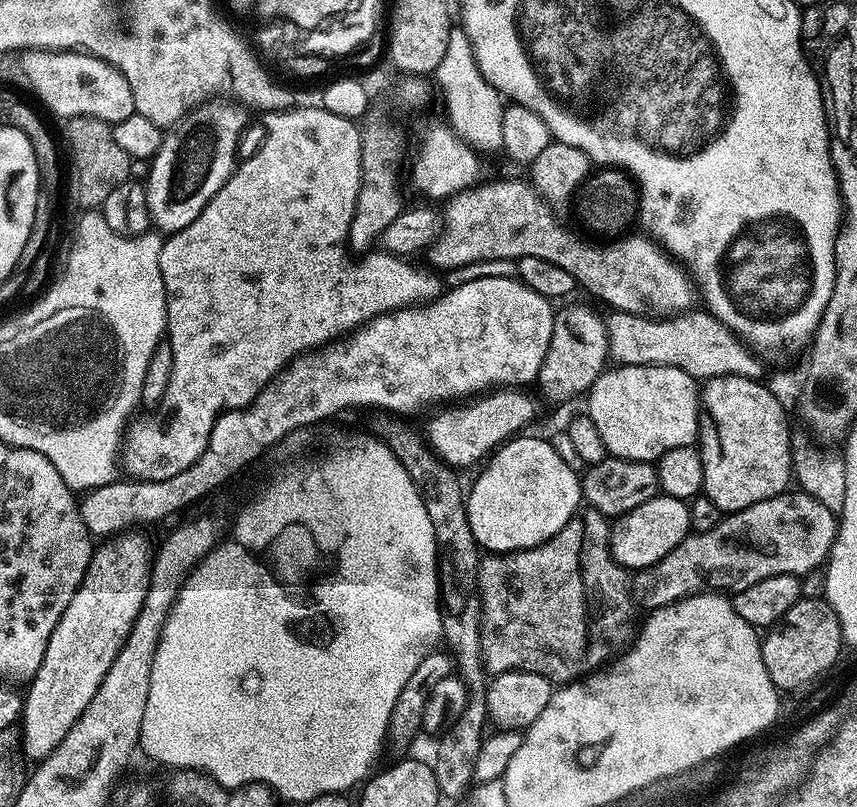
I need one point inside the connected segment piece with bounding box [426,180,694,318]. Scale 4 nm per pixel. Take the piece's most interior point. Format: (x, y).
(504, 220)

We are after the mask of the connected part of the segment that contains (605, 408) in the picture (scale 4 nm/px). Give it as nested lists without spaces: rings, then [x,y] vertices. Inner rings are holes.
[[[622,364],[609,367],[592,383],[586,399],[586,415],[592,419],[594,426],[598,426],[598,435],[602,442],[606,442],[609,456],[617,456],[623,460],[655,462],[662,454],[666,454],[666,450],[674,450],[674,446],[695,445],[700,435],[702,409],[697,381],[674,366]]]

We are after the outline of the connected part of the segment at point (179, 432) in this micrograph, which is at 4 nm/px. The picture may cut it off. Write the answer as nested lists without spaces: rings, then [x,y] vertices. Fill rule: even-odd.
[[[293,106],[282,112],[269,112],[263,117],[264,124],[268,127],[268,137],[260,144],[260,149],[253,156],[248,156],[239,161],[235,172],[220,187],[218,194],[210,198],[210,202],[182,230],[171,233],[164,240],[162,254],[160,255],[160,269],[162,282],[168,295],[168,327],[166,339],[173,346],[173,370],[170,371],[169,385],[166,386],[162,399],[164,406],[164,420],[160,416],[137,415],[125,427],[122,433],[122,443],[118,451],[118,460],[129,477],[133,480],[169,480],[174,474],[182,474],[186,466],[194,466],[200,455],[205,452],[210,442],[210,430],[214,430],[214,422],[223,412],[234,408],[244,408],[251,402],[269,381],[273,379],[289,364],[294,357],[302,352],[315,350],[345,334],[361,324],[366,324],[383,312],[395,312],[398,308],[407,308],[417,302],[431,302],[441,295],[442,280],[431,271],[423,272],[415,268],[407,259],[393,256],[383,250],[372,250],[361,255],[356,260],[350,257],[348,231],[350,222],[354,218],[354,206],[360,189],[360,143],[361,129],[353,121],[338,118],[338,114],[330,114],[330,110],[319,106],[313,108],[299,108]]]

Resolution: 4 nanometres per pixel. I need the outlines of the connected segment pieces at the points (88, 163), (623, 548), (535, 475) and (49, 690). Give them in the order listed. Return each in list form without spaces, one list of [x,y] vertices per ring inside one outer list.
[[[69,116],[63,121],[64,144],[68,147],[68,196],[80,210],[96,210],[106,202],[114,186],[129,179],[132,157],[118,146],[113,125],[89,116]]]
[[[657,494],[650,498],[650,502],[642,502],[642,506],[634,506],[634,510],[615,517],[610,524],[612,556],[626,570],[654,566],[654,562],[666,558],[666,554],[670,554],[678,542],[690,535],[692,519],[688,510],[689,505],[685,501]]]
[[[528,435],[505,440],[487,457],[480,477],[467,489],[470,530],[474,530],[474,538],[485,553],[538,546],[558,534],[581,507],[581,477],[562,462],[551,439]]]
[[[124,530],[111,538],[105,539],[103,543],[101,543],[104,545],[102,545],[101,548],[99,545],[99,547],[93,551],[92,557],[90,558],[90,566],[86,570],[82,582],[78,586],[74,598],[70,598],[70,606],[66,606],[62,618],[54,626],[54,634],[50,634],[50,642],[48,643],[46,654],[42,658],[42,666],[38,666],[38,674],[27,685],[26,695],[24,696],[24,710],[22,713],[22,725],[24,724],[24,732],[22,731],[22,752],[29,761],[39,762],[45,760],[45,758],[56,749],[58,742],[62,742],[62,738],[66,738],[70,726],[74,726],[74,722],[82,714],[82,710],[86,710],[86,706],[90,706],[90,698],[94,698],[94,694],[98,694],[98,686],[102,686],[102,678],[106,678],[106,670],[110,670],[110,662],[114,662],[114,658],[118,658],[118,650],[122,650],[126,638],[132,633],[132,627],[138,618],[138,614],[142,610],[142,602],[146,598],[148,579],[152,573],[152,562],[154,559],[153,545],[148,545],[147,538],[144,537],[142,533],[136,531],[140,530]]]

